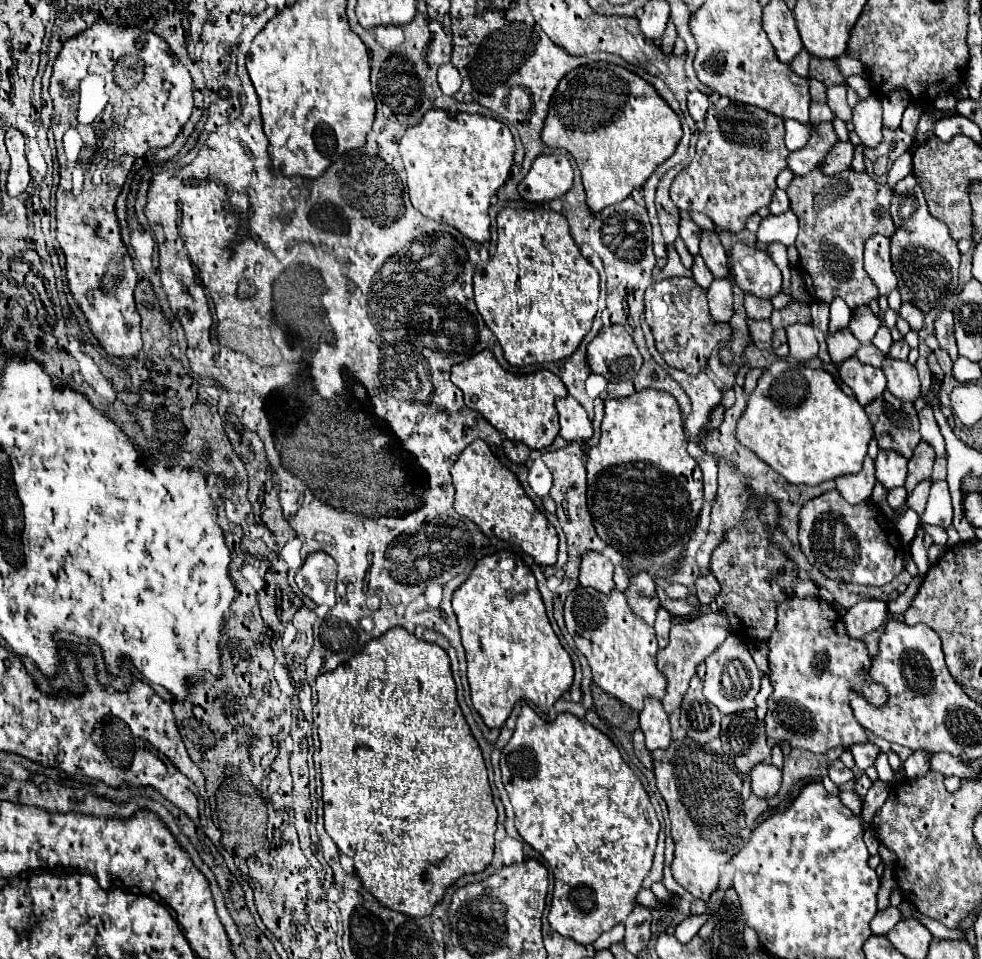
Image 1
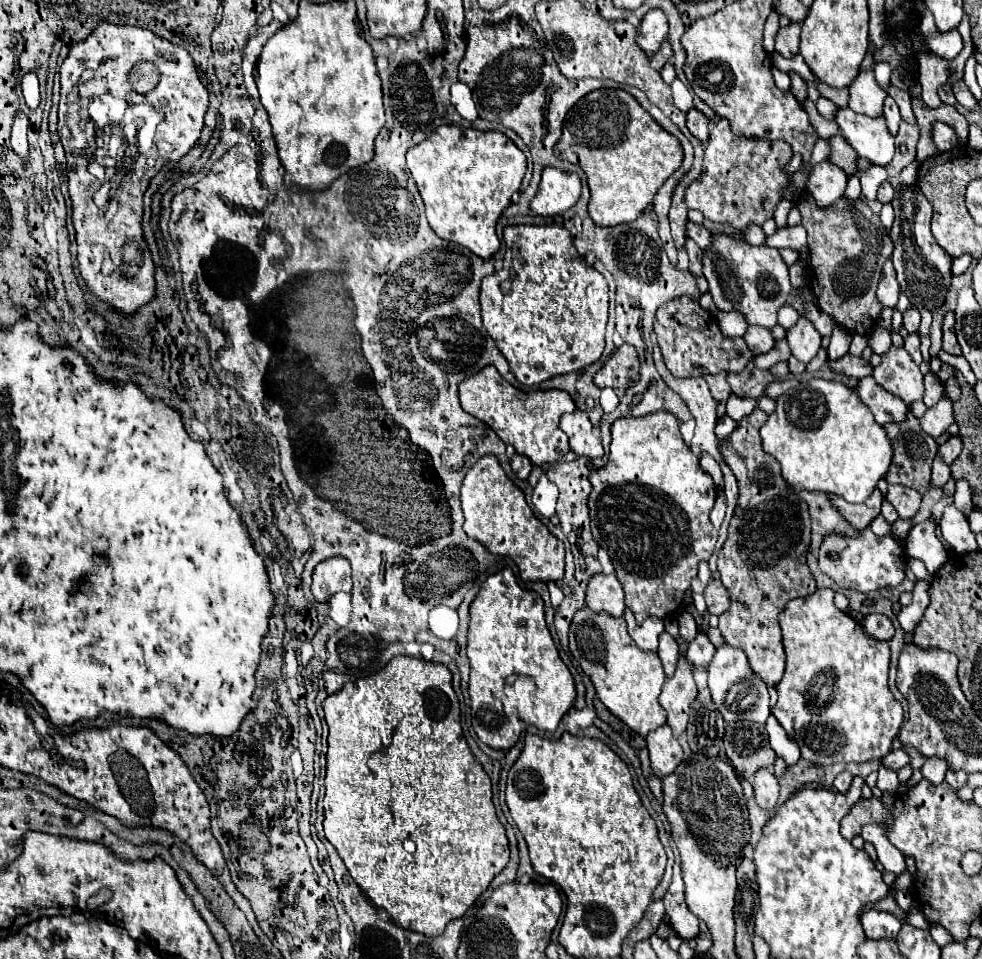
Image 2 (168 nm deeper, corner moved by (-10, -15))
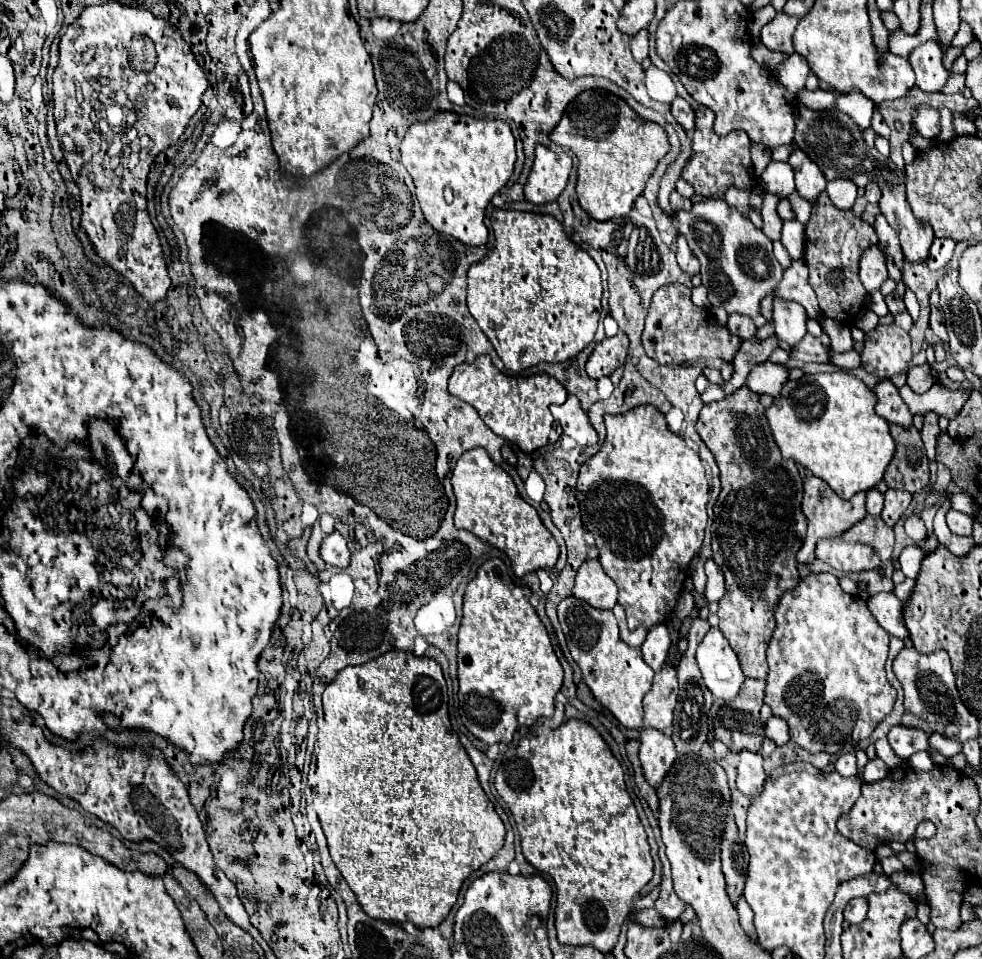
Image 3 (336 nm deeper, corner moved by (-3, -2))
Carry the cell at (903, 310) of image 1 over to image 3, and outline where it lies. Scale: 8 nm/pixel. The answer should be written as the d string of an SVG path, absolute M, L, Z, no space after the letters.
M900 283L894 293L890 293L890 295L884 297L884 299L886 299L886 305L888 305L888 311L890 311L892 315L898 315L900 311L906 309L906 307L904 307L904 301L902 301L902 293L904 293L904 285Z

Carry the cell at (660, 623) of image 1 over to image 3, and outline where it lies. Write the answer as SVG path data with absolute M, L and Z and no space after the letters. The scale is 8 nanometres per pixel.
M664 625L652 627L652 629L648 631L646 641L644 641L642 647L640 647L642 659L644 659L654 671L660 671L662 663L666 661L668 649L670 649L670 633L668 633L668 629L666 629Z

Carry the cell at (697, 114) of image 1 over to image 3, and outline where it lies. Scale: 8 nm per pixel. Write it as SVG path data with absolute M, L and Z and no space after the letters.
M676 97L672 101L670 111L672 111L672 117L676 119L676 123L680 127L684 127L684 131L690 133L694 129L694 111L692 111L692 107L682 97Z

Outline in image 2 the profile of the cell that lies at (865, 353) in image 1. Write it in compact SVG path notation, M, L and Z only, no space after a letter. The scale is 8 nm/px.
M843 356L835 362L831 362L831 368L835 372L841 372L841 374L847 374L847 376L855 376L855 378L863 378L863 376L871 376L873 374L873 366L863 360L863 358L857 358L857 356Z

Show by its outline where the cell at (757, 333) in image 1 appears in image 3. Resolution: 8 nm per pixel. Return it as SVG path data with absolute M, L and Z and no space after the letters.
M728 315L726 329L732 335L738 335L740 339L752 339L756 335L756 325L746 315Z

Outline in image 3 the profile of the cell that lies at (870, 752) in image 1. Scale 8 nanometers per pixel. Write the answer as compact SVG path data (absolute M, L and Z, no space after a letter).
M894 725L890 729L890 733L888 733L888 741L890 741L894 753L898 757L902 757L902 759L908 759L908 757L912 757L918 751L926 751L936 765L944 765L946 763L946 757L930 747L928 735L920 727Z

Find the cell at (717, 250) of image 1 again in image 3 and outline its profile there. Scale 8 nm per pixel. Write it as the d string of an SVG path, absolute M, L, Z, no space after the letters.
M672 191L672 195L670 195L670 205L672 205L672 211L680 211L680 209L690 211L692 201L686 199L686 197L682 197L678 191Z

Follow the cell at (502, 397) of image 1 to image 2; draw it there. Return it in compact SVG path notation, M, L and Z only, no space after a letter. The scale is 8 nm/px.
M487 366L459 384L459 400L471 416L491 426L505 444L513 444L533 464L551 464L569 452L569 438L559 428L559 416L573 412L575 404L565 390L521 392L507 384L495 366Z

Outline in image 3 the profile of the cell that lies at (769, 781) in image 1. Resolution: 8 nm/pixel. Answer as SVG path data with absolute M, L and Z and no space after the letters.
M748 749L738 753L738 777L736 777L736 787L740 793L746 797L756 797L760 793L760 787L764 787L764 767L762 767L762 755L752 753Z

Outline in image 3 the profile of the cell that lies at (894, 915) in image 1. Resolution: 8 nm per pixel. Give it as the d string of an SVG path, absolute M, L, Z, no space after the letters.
M860 897L860 899L852 899L846 909L844 909L844 919L850 921L852 925L858 925L866 919L866 913L868 913L868 907L866 907L866 899Z

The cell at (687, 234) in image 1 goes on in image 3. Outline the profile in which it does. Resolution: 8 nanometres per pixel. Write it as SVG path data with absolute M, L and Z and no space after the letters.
M682 235L676 237L676 259L678 259L680 269L682 269L684 273L688 273L690 277L700 271L700 263L698 263L698 259L692 255L692 251L688 249L686 239L684 239Z

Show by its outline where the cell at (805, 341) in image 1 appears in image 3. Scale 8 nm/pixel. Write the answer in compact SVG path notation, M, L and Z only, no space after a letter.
M774 297L772 321L778 339L786 341L788 345L796 345L806 335L806 319L806 311L800 303Z

